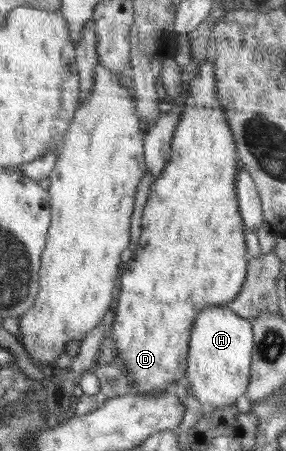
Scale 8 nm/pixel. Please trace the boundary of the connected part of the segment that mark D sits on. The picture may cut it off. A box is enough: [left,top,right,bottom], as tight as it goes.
[108,52,249,394]

